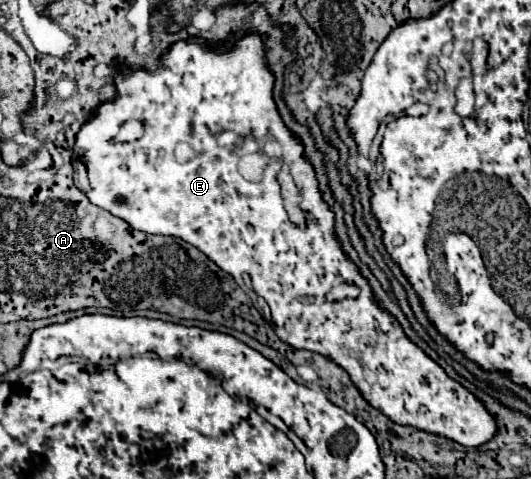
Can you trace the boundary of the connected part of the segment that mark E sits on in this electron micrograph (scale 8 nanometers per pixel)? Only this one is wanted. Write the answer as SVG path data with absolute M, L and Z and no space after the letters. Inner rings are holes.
M246 35L236 39L232 49L220 45L214 51L204 43L204 39L192 37L188 41L176 43L162 61L164 67L156 67L154 71L130 71L120 67L114 79L118 99L102 103L98 113L88 123L84 123L76 135L76 187L86 193L96 207L102 207L108 213L124 219L130 227L144 233L180 237L186 243L198 247L208 259L212 259L234 279L238 279L242 273L248 273L252 279L250 283L254 297L262 297L270 305L276 335L294 349L320 353L340 365L350 375L362 397L390 421L452 439L464 447L478 447L490 441L496 433L494 417L470 391L450 379L438 363L434 363L420 347L416 347L404 335L400 323L392 315L382 311L372 301L370 285L358 273L358 267L342 253L334 235L334 215L320 199L314 169L304 159L302 145L284 127L276 111L272 99L274 75L268 71L260 35ZM134 119L142 121L142 135L138 139L122 137L120 133L124 123ZM246 153L270 153L260 181L246 181L238 173L238 161ZM282 163L286 163L290 173L304 183L304 199L308 199L308 203L302 203L302 211L310 217L306 229L292 225L284 209L284 199L276 179ZM340 283L358 287L358 297L330 303L326 293Z

